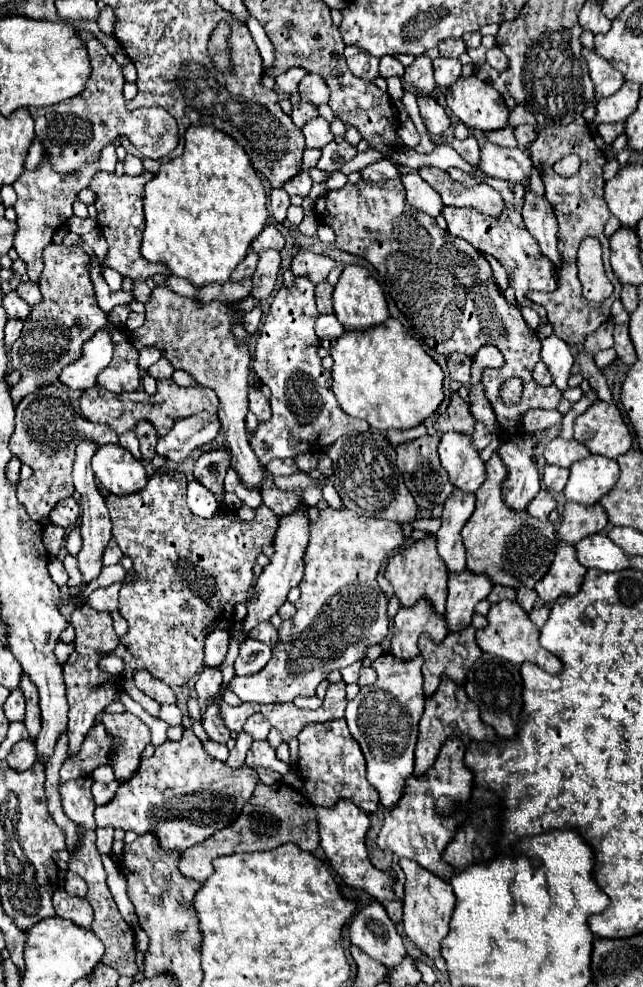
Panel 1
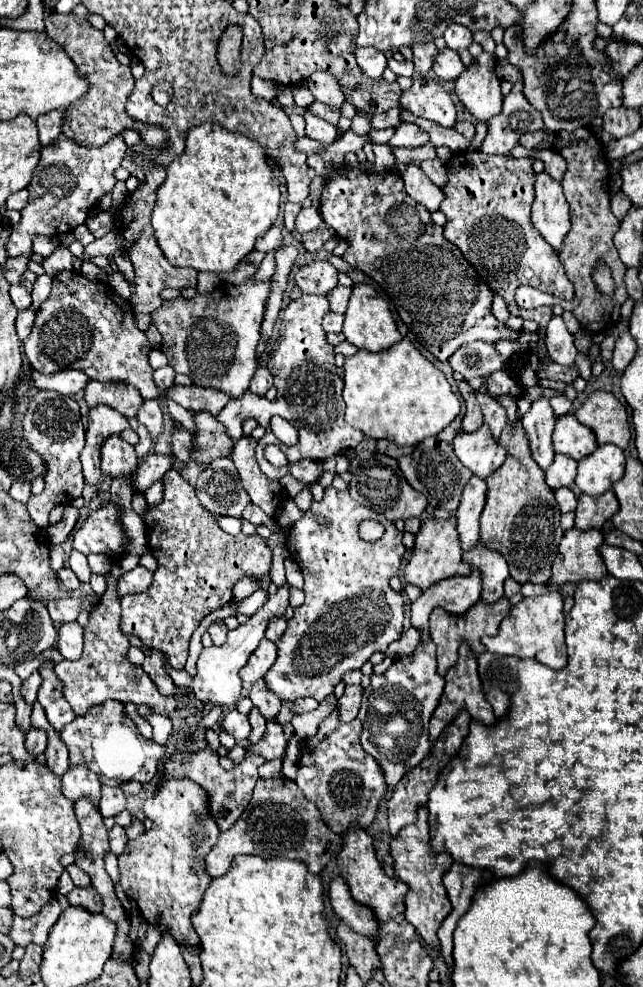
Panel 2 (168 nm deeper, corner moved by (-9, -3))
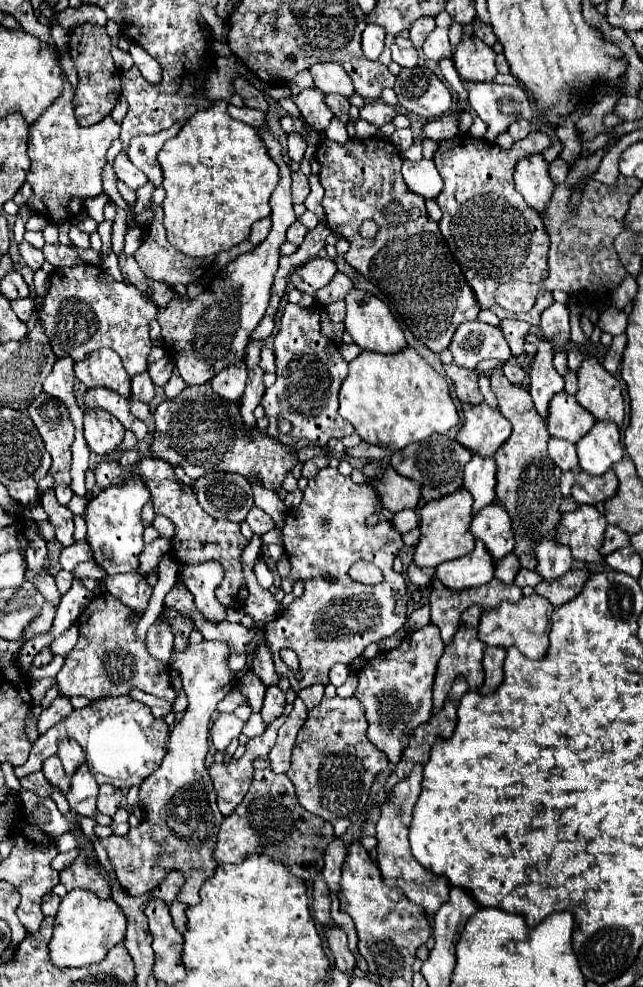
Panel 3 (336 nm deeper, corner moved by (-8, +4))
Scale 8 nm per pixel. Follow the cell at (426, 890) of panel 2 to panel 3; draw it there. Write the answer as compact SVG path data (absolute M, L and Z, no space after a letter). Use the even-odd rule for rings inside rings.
M415 764L415 768L409 772L407 778L403 778L399 784L395 784L393 792L387 796L387 800L381 804L381 818L375 828L377 838L377 866L381 868L383 880L391 888L401 888L403 894L425 908L425 912L437 912L443 902L449 900L449 884L443 880L443 876L431 876L431 872L425 872L421 864L411 856L409 844L407 844L407 828L411 824L411 814L415 800L419 796L421 788L421 764Z

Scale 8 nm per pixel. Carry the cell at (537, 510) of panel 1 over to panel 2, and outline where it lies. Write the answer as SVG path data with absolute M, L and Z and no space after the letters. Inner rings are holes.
M566 487L564 489L556 489L554 497L556 497L562 513L570 513L570 511L576 509L576 497L574 497L572 489L566 489Z

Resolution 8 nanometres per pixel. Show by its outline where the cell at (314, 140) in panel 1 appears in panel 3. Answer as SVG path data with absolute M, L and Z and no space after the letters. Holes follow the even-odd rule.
M305 88L295 98L297 108L301 110L303 118L319 132L325 132L333 114L325 102L325 94L319 88Z

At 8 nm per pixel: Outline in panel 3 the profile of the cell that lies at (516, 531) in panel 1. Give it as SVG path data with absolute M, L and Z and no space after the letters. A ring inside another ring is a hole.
M503 372L491 374L491 388L499 400L499 408L507 420L513 424L513 432L509 440L495 452L497 460L497 500L503 502L507 508L513 528L515 528L515 554L521 556L535 556L533 548L539 542L541 536L545 536L561 518L559 504L561 504L561 492L559 492L559 476L561 468L555 466L555 462L549 456L547 442L551 438L547 430L547 420L539 416L539 412L533 406L531 394L517 384L511 384Z

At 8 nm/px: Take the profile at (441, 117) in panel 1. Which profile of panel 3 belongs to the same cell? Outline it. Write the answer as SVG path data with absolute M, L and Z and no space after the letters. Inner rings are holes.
M401 68L393 90L409 114L429 120L445 116L453 106L451 92L429 68Z

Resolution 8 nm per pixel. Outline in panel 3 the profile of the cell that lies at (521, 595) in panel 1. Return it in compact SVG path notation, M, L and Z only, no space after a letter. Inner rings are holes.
M521 568L519 572L517 572L517 576L515 576L515 584L519 586L519 588L525 588L525 586L537 586L539 582L541 582L543 578L535 572L535 570L527 570L527 568Z

